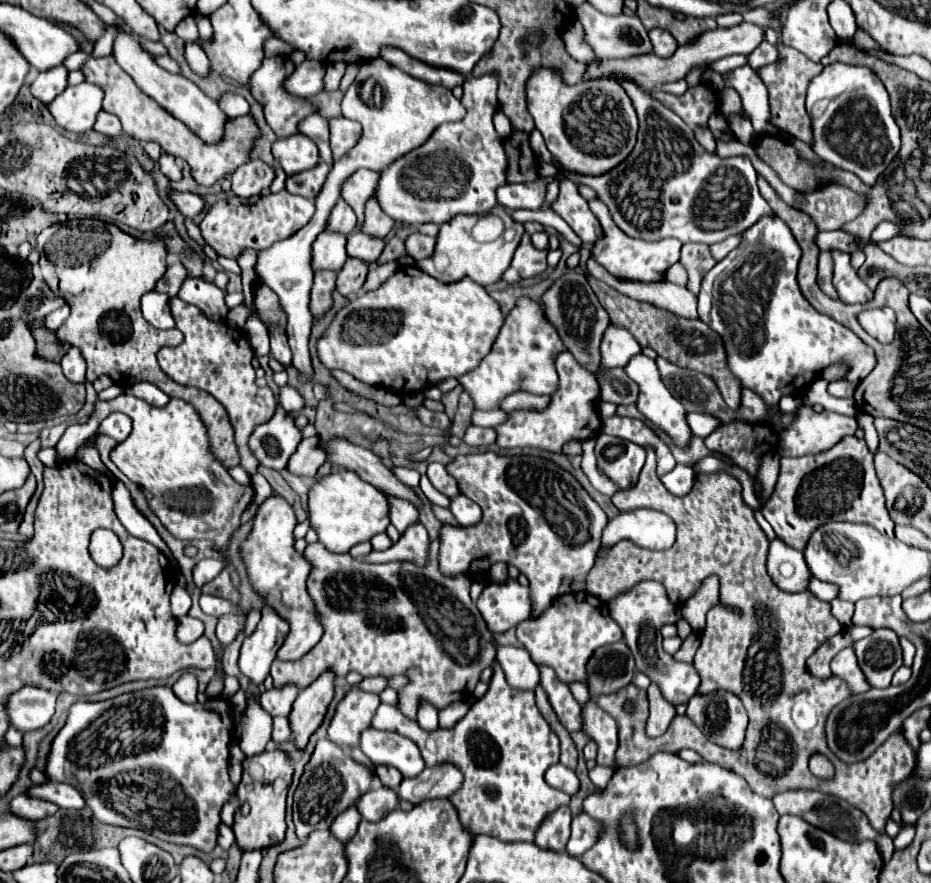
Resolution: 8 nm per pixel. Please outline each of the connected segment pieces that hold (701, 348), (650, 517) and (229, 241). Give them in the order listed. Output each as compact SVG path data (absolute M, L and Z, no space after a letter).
M588 275L588 283L590 283L592 291L596 293L598 301L602 303L602 307L608 311L612 323L630 329L630 333L634 335L634 339L642 347L654 349L660 357L668 359L670 363L676 363L678 367L696 369L700 373L710 375L718 383L718 389L724 395L726 405L730 409L740 407L742 387L740 387L740 381L728 371L728 363L726 363L726 355L724 355L724 341L704 321L700 321L700 319L680 319L678 315L672 315L670 311L660 311L660 307L652 307L648 303L628 299L626 295L620 295L618 291L612 291L612 287L608 287L604 281L598 281L592 275Z
M656 509L622 511L604 529L602 543L612 545L623 539L649 549L668 549L674 543L674 521Z
M288 191L256 195L252 199L228 197L214 205L210 205L200 229L210 247L218 251L222 257L236 259L242 249L268 249L272 243L284 241L296 231L300 231L314 215L314 201L298 195L290 195Z

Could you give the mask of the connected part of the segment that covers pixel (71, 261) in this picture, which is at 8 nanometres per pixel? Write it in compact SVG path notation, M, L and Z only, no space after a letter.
M72 219L44 229L38 235L36 249L40 253L44 251L48 263L52 263L50 269L42 269L44 281L72 307L70 317L56 335L62 343L74 345L82 351L88 363L86 379L96 381L100 375L110 375L126 389L136 381L150 381L170 397L180 397L192 403L208 427L214 455L228 469L236 467L240 463L240 455L226 409L208 391L172 381L156 361L156 353L162 347L176 347L182 341L182 333L178 329L154 329L146 323L140 311L140 297L152 291L156 281L166 273L166 243L160 239L136 239L120 227L112 223L108 225L100 219Z

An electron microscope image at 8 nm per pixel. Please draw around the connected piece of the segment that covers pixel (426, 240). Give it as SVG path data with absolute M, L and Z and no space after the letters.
M412 233L406 239L406 251L414 261L420 261L420 259L426 259L428 255L432 255L434 247L436 247L436 239L422 235L422 233Z

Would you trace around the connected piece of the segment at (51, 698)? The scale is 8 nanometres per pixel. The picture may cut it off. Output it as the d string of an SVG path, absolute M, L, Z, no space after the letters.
M22 687L6 703L10 723L20 731L34 731L48 725L54 715L56 697L56 693L40 687Z

